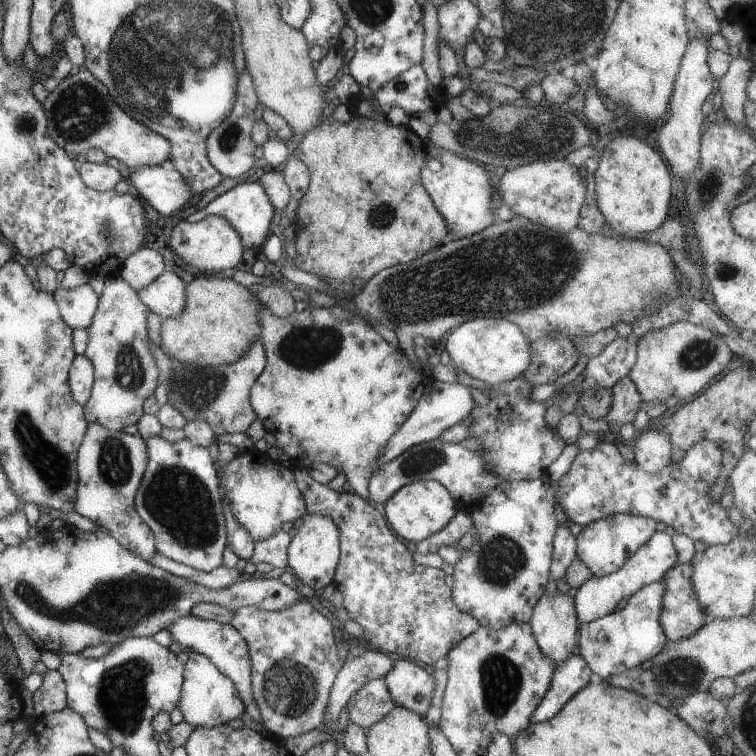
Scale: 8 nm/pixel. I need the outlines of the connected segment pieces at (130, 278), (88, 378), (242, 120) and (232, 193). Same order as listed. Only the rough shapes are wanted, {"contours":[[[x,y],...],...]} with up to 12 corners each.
{"contours":[[[142,247],[117,272],[141,290],[164,272],[163,258]],[[75,355],[68,372],[71,397],[84,407],[94,376],[91,362]],[[251,76],[237,78],[229,116],[206,139],[221,177],[254,164],[249,134],[257,102]],[[241,182],[189,213],[185,222],[221,216],[252,250],[272,230],[263,186]]]}

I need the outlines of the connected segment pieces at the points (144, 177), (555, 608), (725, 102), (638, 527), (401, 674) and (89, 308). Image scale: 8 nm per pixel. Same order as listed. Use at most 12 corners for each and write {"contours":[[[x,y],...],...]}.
{"contours":[[[167,165],[123,170],[162,219],[191,200],[189,184]],[[544,593],[528,624],[553,668],[571,656],[577,622],[567,593]],[[731,58],[718,84],[723,113],[746,126],[745,86],[754,62]],[[611,514],[575,536],[592,575],[615,572],[655,531],[655,522]],[[399,658],[382,678],[394,705],[424,716],[431,674]],[[89,284],[57,288],[61,319],[76,330],[89,327],[98,303]]]}

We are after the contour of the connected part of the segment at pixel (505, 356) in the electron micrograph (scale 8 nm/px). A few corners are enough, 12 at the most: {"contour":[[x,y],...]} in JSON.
{"contour":[[504,319],[449,334],[459,370],[490,386],[519,377],[529,341]]}

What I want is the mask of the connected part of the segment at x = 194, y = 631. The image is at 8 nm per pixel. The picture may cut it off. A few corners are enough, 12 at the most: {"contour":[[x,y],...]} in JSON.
{"contour":[[193,616],[167,628],[171,641],[209,658],[235,684],[250,720],[247,646],[233,626]]}

